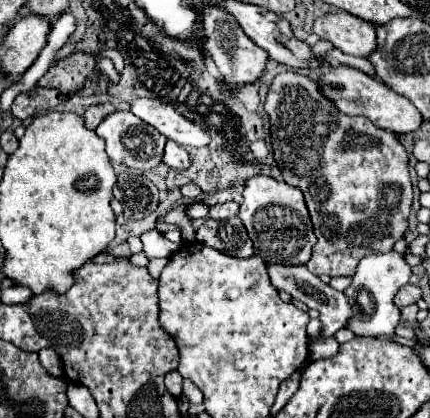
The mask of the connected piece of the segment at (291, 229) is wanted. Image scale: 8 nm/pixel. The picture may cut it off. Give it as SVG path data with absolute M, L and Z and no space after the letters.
M255 175L245 181L243 203L239 209L239 219L243 221L247 235L255 245L255 253L269 265L305 265L311 259L313 245L317 237L313 233L313 223L303 201L303 193L273 177Z

